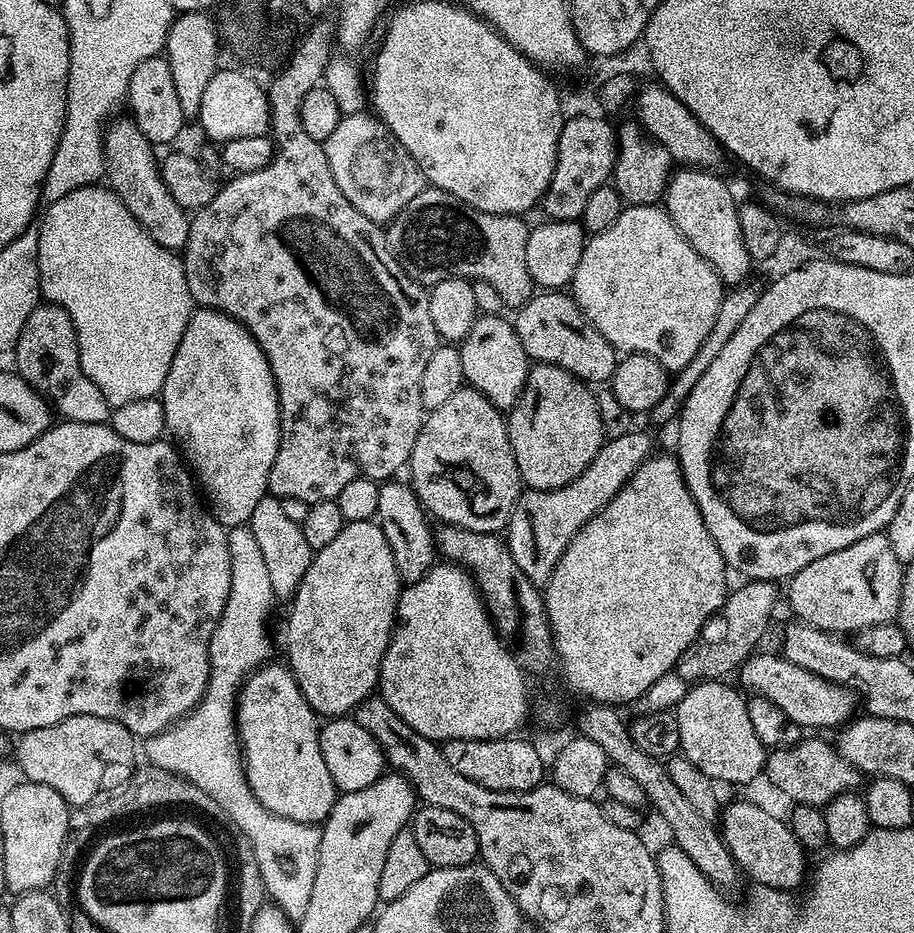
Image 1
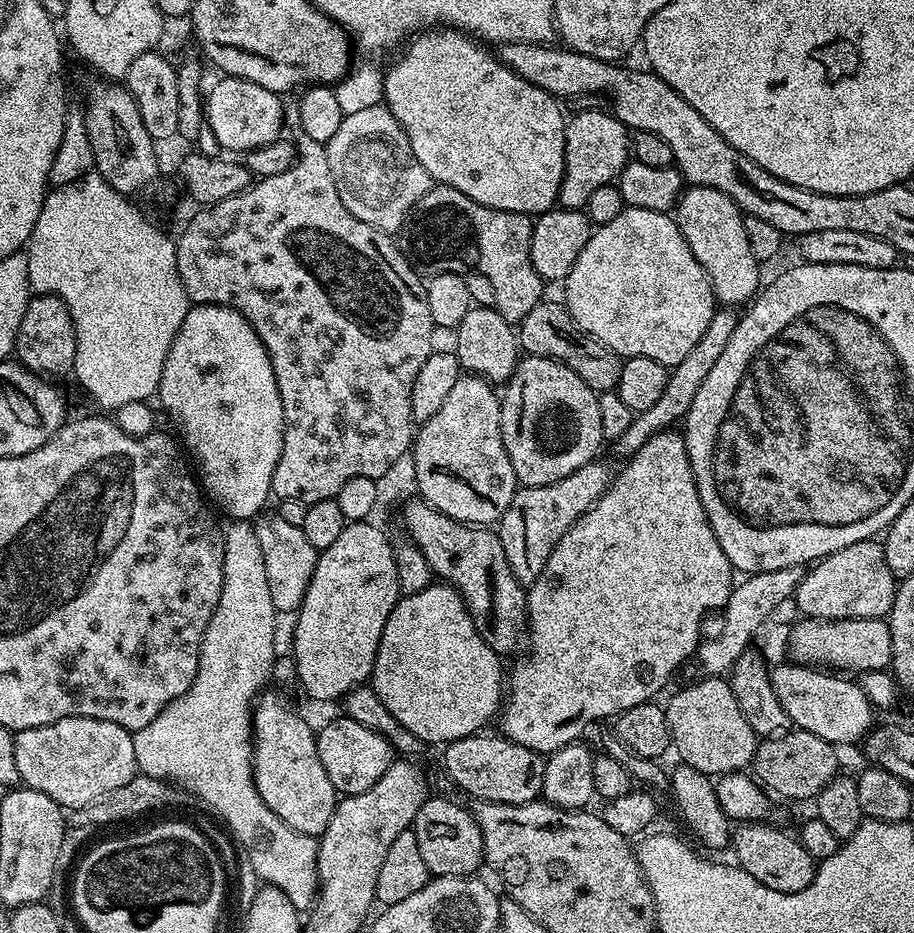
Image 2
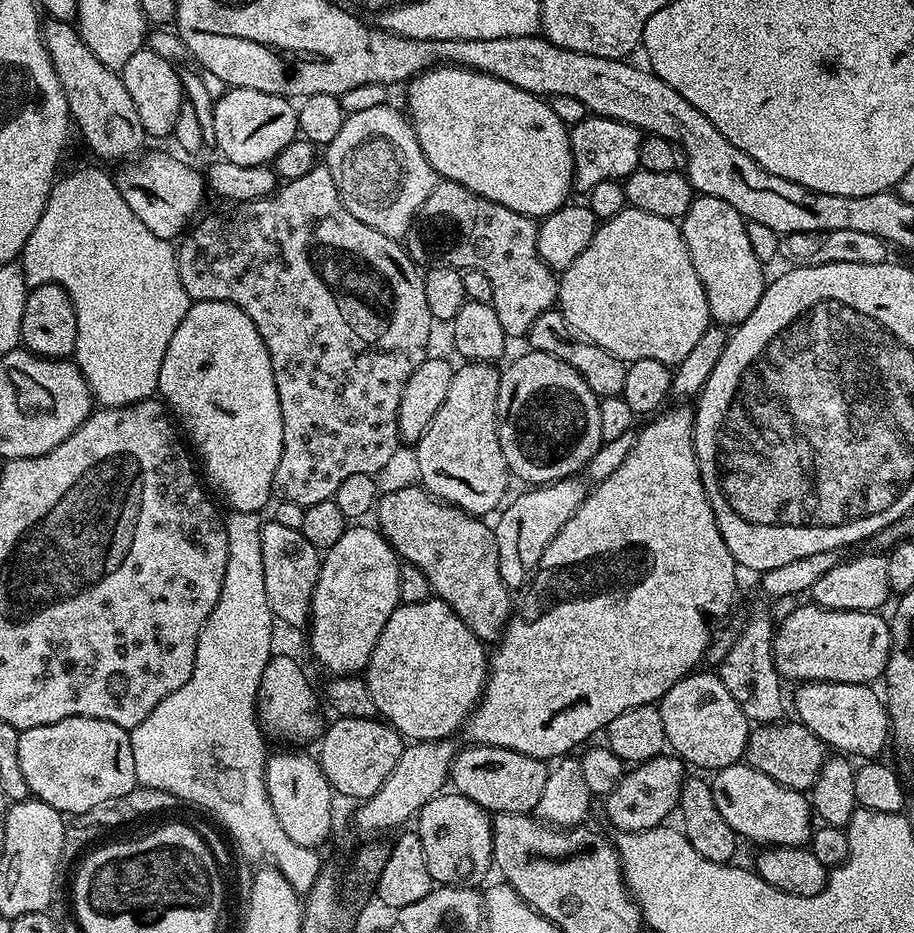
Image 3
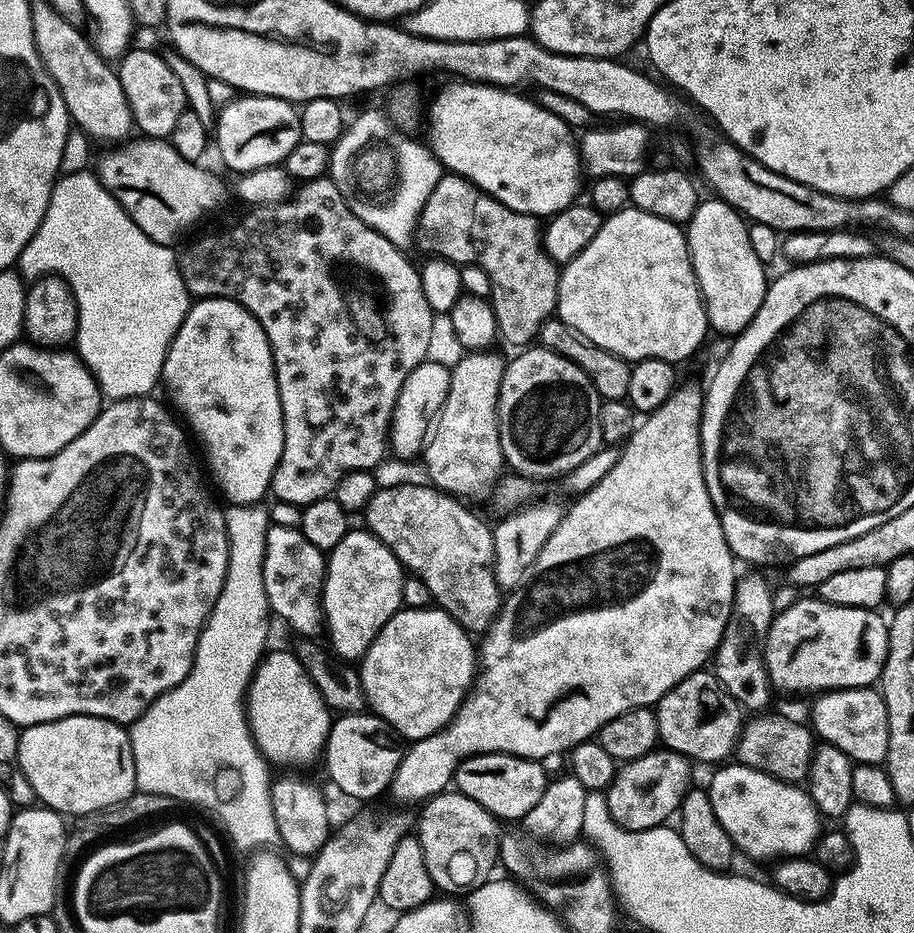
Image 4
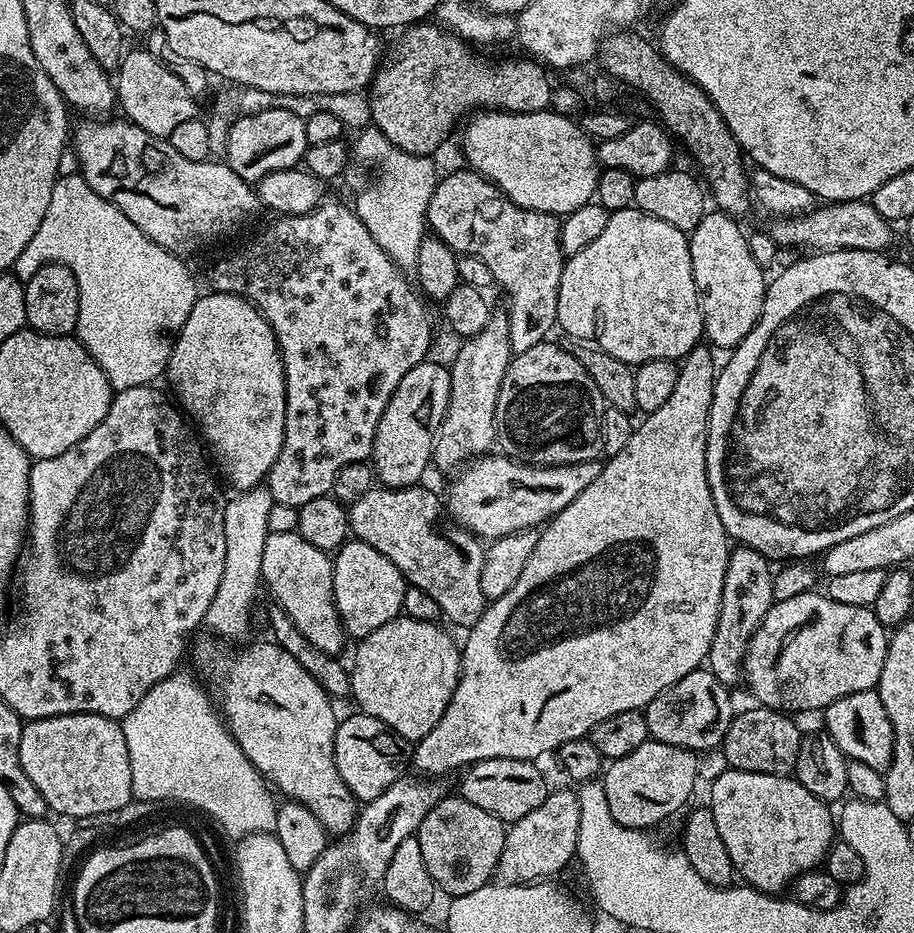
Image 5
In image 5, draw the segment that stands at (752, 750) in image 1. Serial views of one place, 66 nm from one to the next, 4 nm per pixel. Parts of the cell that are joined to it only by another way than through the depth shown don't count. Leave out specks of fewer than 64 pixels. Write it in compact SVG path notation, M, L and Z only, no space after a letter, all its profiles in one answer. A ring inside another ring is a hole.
M707 667L695 668L686 674L686 678L678 678L674 686L662 690L662 694L658 694L658 698L651 700L643 709L649 737L670 746L689 748L697 754L708 752L711 748L719 749L734 715L732 696L728 692L731 691Z

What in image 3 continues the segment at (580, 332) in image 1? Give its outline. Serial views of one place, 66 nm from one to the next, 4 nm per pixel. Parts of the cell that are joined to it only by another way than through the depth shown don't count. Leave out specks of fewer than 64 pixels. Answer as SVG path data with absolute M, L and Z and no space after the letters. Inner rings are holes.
M559 310L540 314L537 321L534 322L534 326L530 326L526 343L531 351L551 352L562 362L574 366L578 370L578 374L582 374L586 386L590 386L590 390L597 398L618 396L623 393L628 364L614 354L610 354L610 350L602 350L602 346L590 342L585 336L579 336L574 330L574 326L570 326L564 321L564 315Z

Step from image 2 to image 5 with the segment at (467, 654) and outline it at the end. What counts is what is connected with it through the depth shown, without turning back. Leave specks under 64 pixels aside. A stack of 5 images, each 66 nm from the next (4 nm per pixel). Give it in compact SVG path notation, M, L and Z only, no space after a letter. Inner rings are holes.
M401 614L363 637L350 663L350 696L356 699L357 709L365 716L378 718L378 722L386 722L390 730L409 742L420 740L438 726L438 718L442 718L460 677L461 649L440 626Z

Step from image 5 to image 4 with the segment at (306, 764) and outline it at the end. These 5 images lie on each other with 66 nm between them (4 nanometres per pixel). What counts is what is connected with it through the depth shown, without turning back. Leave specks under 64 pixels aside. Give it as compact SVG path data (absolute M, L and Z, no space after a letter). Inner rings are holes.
M269 651L248 683L246 719L252 741L269 765L300 768L321 759L334 716L299 658L291 651Z

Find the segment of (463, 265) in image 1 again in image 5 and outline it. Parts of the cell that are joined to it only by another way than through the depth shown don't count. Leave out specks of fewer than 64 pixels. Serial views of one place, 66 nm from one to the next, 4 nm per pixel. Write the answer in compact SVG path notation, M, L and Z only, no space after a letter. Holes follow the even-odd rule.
M463 170L464 172L452 172L448 177L437 179L436 189L434 194L430 198L430 206L428 207L428 214L426 217L427 227L430 229L431 235L436 236L442 242L446 242L446 246L450 246L457 254L463 254L466 256L477 256L482 258L482 262L486 262L486 267L490 269L490 274L494 281L495 287L501 288L504 291L504 300L506 305L506 311L508 314L508 321L510 322L510 346L513 353L525 352L530 350L530 346L538 346L545 343L549 339L548 336L557 327L556 315L558 314L558 286L562 282L562 270L566 263L566 257L562 246L560 245L560 220L557 219L553 213L539 212L538 210L526 210L522 206L518 206L513 202L503 190L499 188L497 184L493 184L484 176L481 176L478 172L471 170Z

